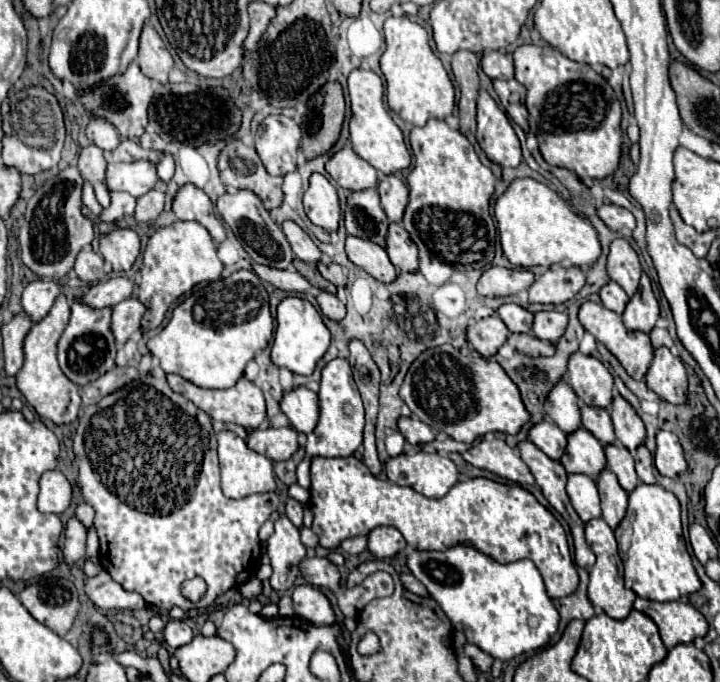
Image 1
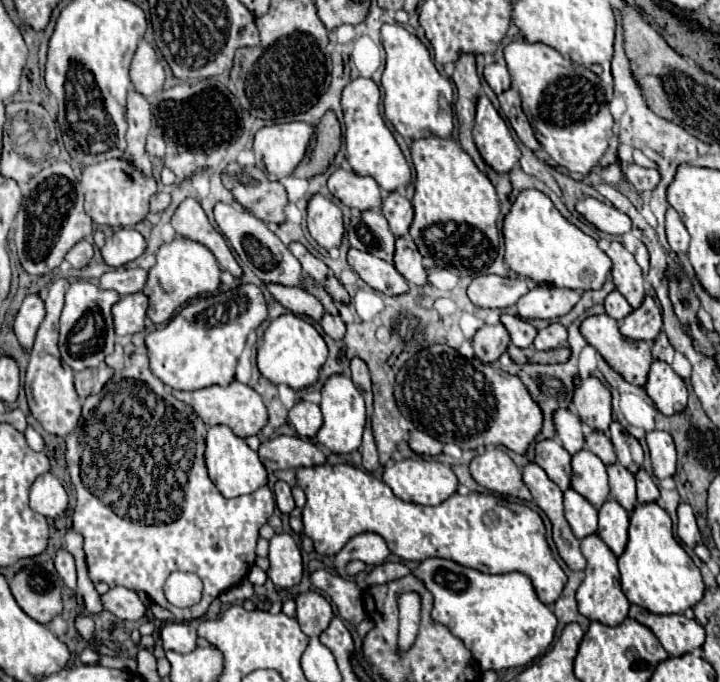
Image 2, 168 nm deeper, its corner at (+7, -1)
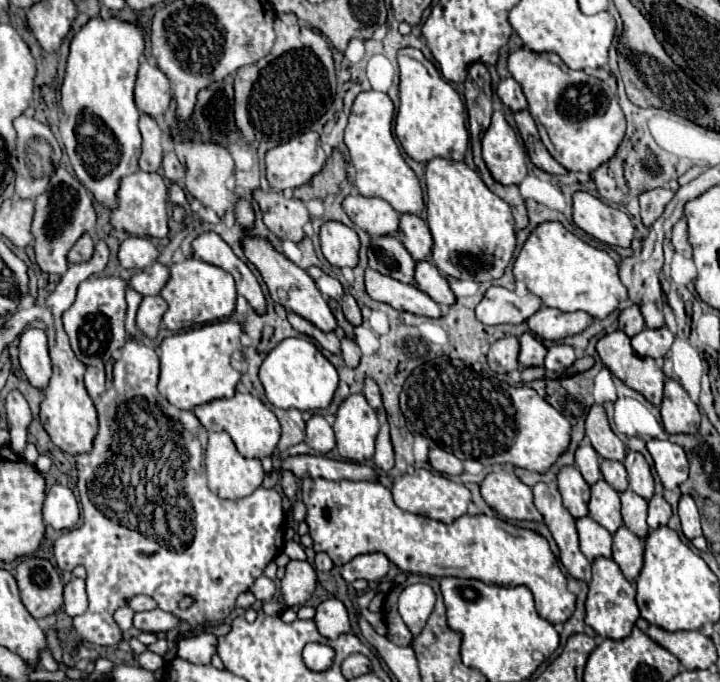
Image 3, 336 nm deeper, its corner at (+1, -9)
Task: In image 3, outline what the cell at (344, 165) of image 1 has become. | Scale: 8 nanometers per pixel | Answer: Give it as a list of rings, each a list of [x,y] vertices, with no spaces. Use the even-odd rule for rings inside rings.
[[[348,195],[342,205],[352,223],[364,229],[370,237],[394,235],[398,231],[400,215],[384,199]]]

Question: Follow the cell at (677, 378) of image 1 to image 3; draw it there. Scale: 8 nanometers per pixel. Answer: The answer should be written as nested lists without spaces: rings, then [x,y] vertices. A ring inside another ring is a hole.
[[[666,379],[664,385],[664,401],[660,407],[662,425],[670,435],[690,433],[694,435],[700,425],[700,411],[696,403],[688,397],[680,383]]]

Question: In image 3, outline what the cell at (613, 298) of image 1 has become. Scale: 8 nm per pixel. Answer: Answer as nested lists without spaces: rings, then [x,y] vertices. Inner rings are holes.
[[[630,305],[630,307],[622,309],[618,325],[620,325],[620,331],[624,331],[628,337],[638,335],[644,329],[644,317],[640,313],[640,307],[638,305]]]

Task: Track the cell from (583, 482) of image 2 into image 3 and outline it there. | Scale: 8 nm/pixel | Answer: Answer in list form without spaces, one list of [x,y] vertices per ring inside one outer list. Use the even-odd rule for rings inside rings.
[[[600,479],[596,485],[592,485],[590,517],[596,523],[600,523],[602,527],[606,527],[610,533],[616,533],[622,525],[620,495],[604,479]]]

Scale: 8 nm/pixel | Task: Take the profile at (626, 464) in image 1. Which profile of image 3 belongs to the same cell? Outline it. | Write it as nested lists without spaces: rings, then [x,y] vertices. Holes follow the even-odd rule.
[[[630,489],[624,491],[620,495],[622,499],[622,519],[624,525],[638,535],[640,539],[648,537],[648,525],[646,525],[646,517],[648,517],[648,501],[644,501],[642,497],[638,497],[636,493],[632,493]]]

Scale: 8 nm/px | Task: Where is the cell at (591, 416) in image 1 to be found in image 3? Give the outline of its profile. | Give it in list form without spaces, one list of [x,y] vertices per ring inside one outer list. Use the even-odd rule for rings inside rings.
[[[602,459],[602,477],[604,481],[608,481],[618,493],[628,489],[628,475],[622,463],[618,461],[604,461]]]

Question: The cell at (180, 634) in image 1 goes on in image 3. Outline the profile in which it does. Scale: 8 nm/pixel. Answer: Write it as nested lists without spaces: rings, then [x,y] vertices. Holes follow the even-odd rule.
[[[202,633],[194,637],[182,637],[178,643],[178,657],[196,665],[208,665],[216,653],[218,639],[216,635]]]

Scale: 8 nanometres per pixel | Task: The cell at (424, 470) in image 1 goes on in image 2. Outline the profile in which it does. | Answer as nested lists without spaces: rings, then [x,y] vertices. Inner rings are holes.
[[[412,457],[412,459],[392,461],[384,467],[382,479],[394,491],[394,495],[398,499],[414,501],[414,503],[420,503],[420,505],[442,503],[444,499],[448,499],[450,495],[456,493],[456,485],[458,485],[458,479],[448,465],[444,465],[436,459],[428,459],[428,457]]]

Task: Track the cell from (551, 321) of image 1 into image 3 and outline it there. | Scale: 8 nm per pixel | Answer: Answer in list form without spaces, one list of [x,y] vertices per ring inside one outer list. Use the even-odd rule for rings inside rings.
[[[558,343],[554,347],[548,349],[548,355],[546,355],[546,363],[544,367],[552,373],[564,373],[572,363],[576,361],[576,353],[570,345],[564,345],[564,343]]]

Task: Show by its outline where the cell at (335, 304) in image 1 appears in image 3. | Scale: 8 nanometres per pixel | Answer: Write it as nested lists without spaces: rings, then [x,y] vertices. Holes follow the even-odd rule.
[[[340,335],[340,343],[342,343],[342,359],[344,359],[344,363],[354,369],[360,363],[360,357],[362,357],[360,347],[356,345],[356,341],[348,339],[346,335]]]

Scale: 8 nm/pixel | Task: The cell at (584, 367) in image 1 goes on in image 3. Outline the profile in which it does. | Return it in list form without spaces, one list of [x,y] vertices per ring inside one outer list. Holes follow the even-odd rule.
[[[594,405],[588,413],[588,421],[586,421],[586,437],[592,443],[592,447],[596,449],[596,453],[602,459],[610,459],[610,461],[624,461],[626,457],[626,447],[624,443],[612,433],[606,413],[600,405]]]

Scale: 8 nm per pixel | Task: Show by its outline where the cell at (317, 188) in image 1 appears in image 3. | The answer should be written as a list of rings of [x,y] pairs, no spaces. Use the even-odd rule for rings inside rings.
[[[328,221],[320,229],[320,243],[322,253],[334,267],[356,267],[358,265],[358,251],[360,251],[360,239],[354,229]]]

